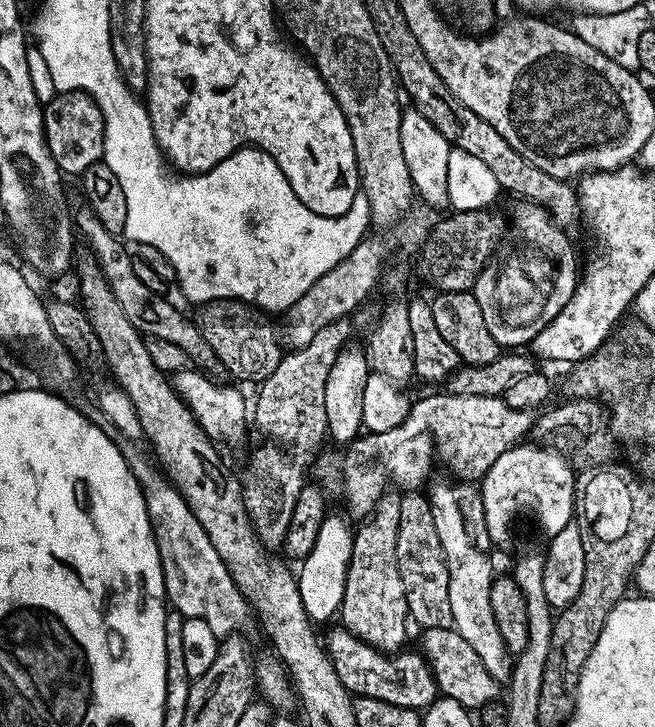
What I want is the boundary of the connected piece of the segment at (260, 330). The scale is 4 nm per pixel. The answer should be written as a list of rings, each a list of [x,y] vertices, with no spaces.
[[[210,300],[199,305],[195,313],[196,328],[210,342],[218,358],[228,367],[229,373],[240,380],[263,381],[270,369],[275,365],[278,356],[276,344],[272,341],[272,332],[268,324],[260,320],[261,313],[253,305],[243,300]]]

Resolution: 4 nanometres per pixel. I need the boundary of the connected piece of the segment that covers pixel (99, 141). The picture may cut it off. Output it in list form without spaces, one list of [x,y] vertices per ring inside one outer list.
[[[61,92],[43,109],[44,139],[61,173],[84,172],[104,158],[104,115],[87,92]]]

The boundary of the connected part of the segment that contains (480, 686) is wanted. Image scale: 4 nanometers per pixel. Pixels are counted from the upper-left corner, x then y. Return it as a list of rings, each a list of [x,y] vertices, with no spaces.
[[[425,628],[418,648],[431,669],[437,689],[443,695],[454,698],[463,708],[477,710],[476,708],[486,707],[499,692],[502,692],[501,685],[497,684],[494,678],[490,678],[490,670],[482,666],[478,654],[474,654],[474,649],[466,643],[466,638],[462,638],[455,628]]]

